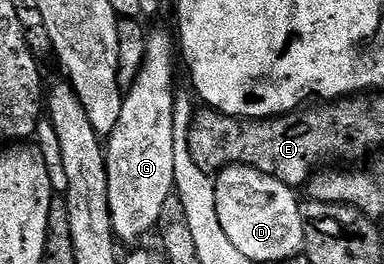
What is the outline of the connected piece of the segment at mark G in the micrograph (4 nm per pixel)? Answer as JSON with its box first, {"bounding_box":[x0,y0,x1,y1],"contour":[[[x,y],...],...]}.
{"bounding_box":[106,31,177,244],"contour":[[[151,31],[147,37],[144,63],[137,73],[135,84],[126,91],[121,105],[121,118],[117,129],[106,140],[107,176],[109,177],[109,213],[113,221],[115,238],[120,244],[135,243],[142,235],[156,230],[161,217],[161,205],[175,190],[173,177],[173,109],[175,108],[175,59],[177,63],[177,39],[167,31]]]}

